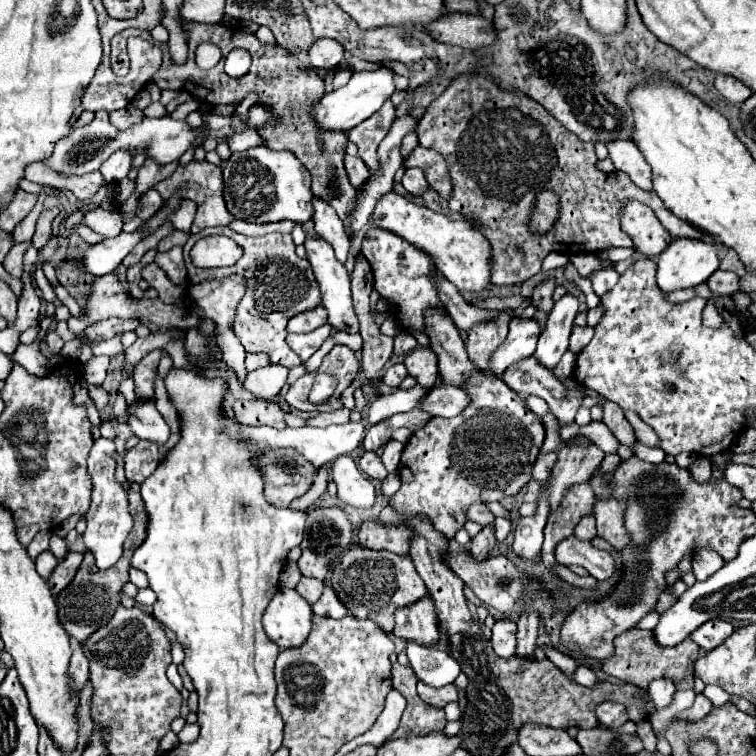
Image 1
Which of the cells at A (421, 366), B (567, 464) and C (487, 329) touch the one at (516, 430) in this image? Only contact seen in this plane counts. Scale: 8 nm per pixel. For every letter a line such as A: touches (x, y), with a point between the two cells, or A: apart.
A: touches (437, 361)
B: apart
C: touches (472, 363)

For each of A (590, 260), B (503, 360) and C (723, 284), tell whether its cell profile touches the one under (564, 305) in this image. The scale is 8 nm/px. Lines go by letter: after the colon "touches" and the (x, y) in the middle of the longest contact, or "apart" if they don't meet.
A: apart
B: touches (537, 343)
C: apart

